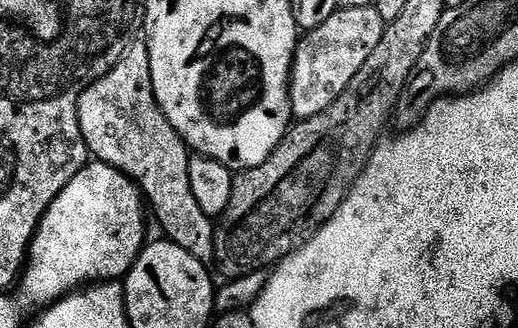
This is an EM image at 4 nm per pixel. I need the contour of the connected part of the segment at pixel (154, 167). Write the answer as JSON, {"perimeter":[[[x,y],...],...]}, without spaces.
{"perimeter":[[[146,36],[132,37],[116,65],[94,78],[80,92],[79,126],[87,144],[88,154],[96,161],[104,161],[106,165],[119,169],[139,186],[140,194],[145,198],[150,212],[151,209],[155,212],[160,227],[167,232],[164,233],[166,240],[189,251],[189,255],[193,255],[198,261],[214,262],[216,222],[207,217],[205,211],[201,211],[201,203],[197,203],[196,197],[193,196],[193,187],[189,187],[189,163],[192,159],[189,146],[169,123],[155,98]]]}

